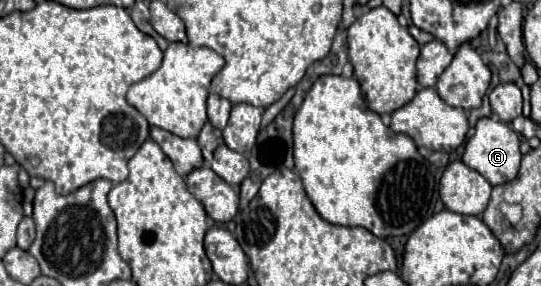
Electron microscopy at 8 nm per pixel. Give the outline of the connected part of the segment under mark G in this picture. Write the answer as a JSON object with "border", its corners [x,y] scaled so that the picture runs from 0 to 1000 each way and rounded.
{"border":[[[889,413],[878,441],[878,476],[860,510],[856,566],[867,587],[882,594],[889,615],[896,615],[911,650],[933,643],[933,636],[948,629],[959,601],[959,573],[963,573],[959,476],[933,427],[919,427],[911,413]]]}

